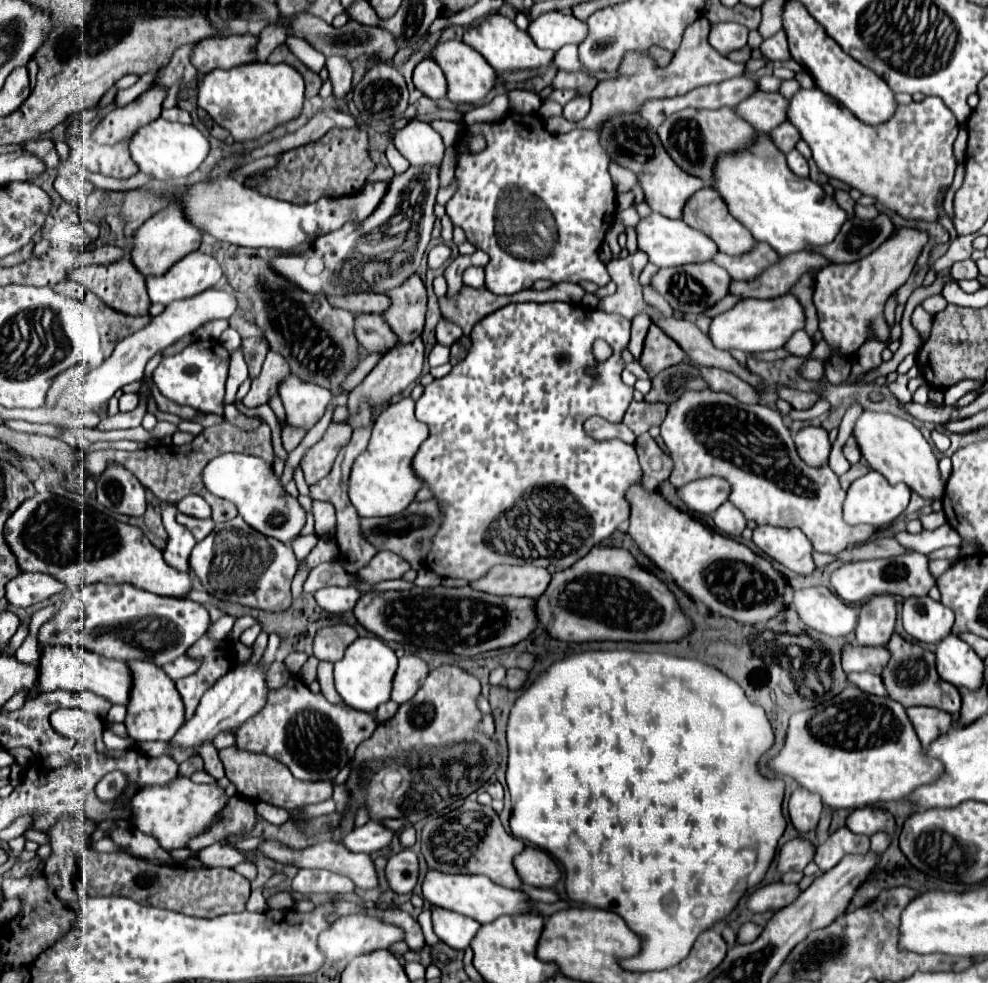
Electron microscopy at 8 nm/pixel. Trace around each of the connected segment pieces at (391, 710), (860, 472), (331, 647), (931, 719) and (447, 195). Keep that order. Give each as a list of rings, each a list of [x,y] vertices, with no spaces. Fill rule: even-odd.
[[[388,700],[388,702],[384,702],[384,704],[380,704],[380,706],[376,708],[374,716],[376,716],[378,724],[384,724],[384,722],[388,722],[388,720],[394,718],[396,710],[398,710],[398,704],[396,704],[394,700]]]
[[[854,464],[844,476],[840,476],[840,484],[842,484],[842,488],[844,490],[848,490],[848,486],[856,480],[856,478],[860,478],[860,476],[864,476],[868,472],[868,468],[864,466],[864,464]]]
[[[348,624],[326,626],[316,632],[314,638],[314,656],[318,660],[338,662],[344,656],[344,650],[358,638],[358,632]]]
[[[914,706],[908,708],[908,718],[916,728],[916,734],[922,742],[922,746],[930,746],[932,740],[936,740],[938,736],[946,734],[952,728],[954,716],[938,710],[938,708],[924,708],[924,706]]]
[[[454,178],[452,184],[449,187],[440,187],[436,196],[436,202],[445,206],[448,200],[450,200],[450,198],[452,198],[454,195],[454,192],[456,192],[457,186],[458,184]]]

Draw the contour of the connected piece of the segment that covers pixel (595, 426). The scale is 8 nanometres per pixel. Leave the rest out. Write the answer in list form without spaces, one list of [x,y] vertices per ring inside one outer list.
[[[590,418],[586,422],[586,432],[592,436],[592,438],[598,438],[598,440],[612,440],[612,438],[618,438],[618,440],[624,440],[628,444],[634,444],[636,436],[630,428],[626,428],[624,424],[612,424],[604,418]]]

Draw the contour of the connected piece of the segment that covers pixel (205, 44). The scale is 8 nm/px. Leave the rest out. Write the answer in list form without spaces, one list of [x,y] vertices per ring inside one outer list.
[[[232,34],[218,38],[204,38],[198,42],[190,54],[190,62],[198,72],[208,74],[216,68],[234,68],[240,64],[254,62],[256,36],[252,34]]]

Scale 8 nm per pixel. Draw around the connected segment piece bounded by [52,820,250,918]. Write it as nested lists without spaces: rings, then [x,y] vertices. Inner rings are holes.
[[[70,820],[62,826],[62,832],[52,830],[52,834],[56,836],[52,838],[52,848],[56,852],[64,852],[64,840],[70,844],[68,848],[72,852],[78,852],[76,862],[82,874],[86,874],[90,896],[112,896],[112,894],[126,896],[144,906],[156,906],[198,918],[214,918],[230,912],[242,912],[246,908],[246,900],[250,896],[250,882],[232,868],[202,868],[194,872],[182,868],[180,864],[158,866],[152,862],[132,858],[124,852],[112,852],[112,854],[90,852],[86,850],[86,846],[90,844],[88,838],[92,830],[94,824],[86,820]]]

